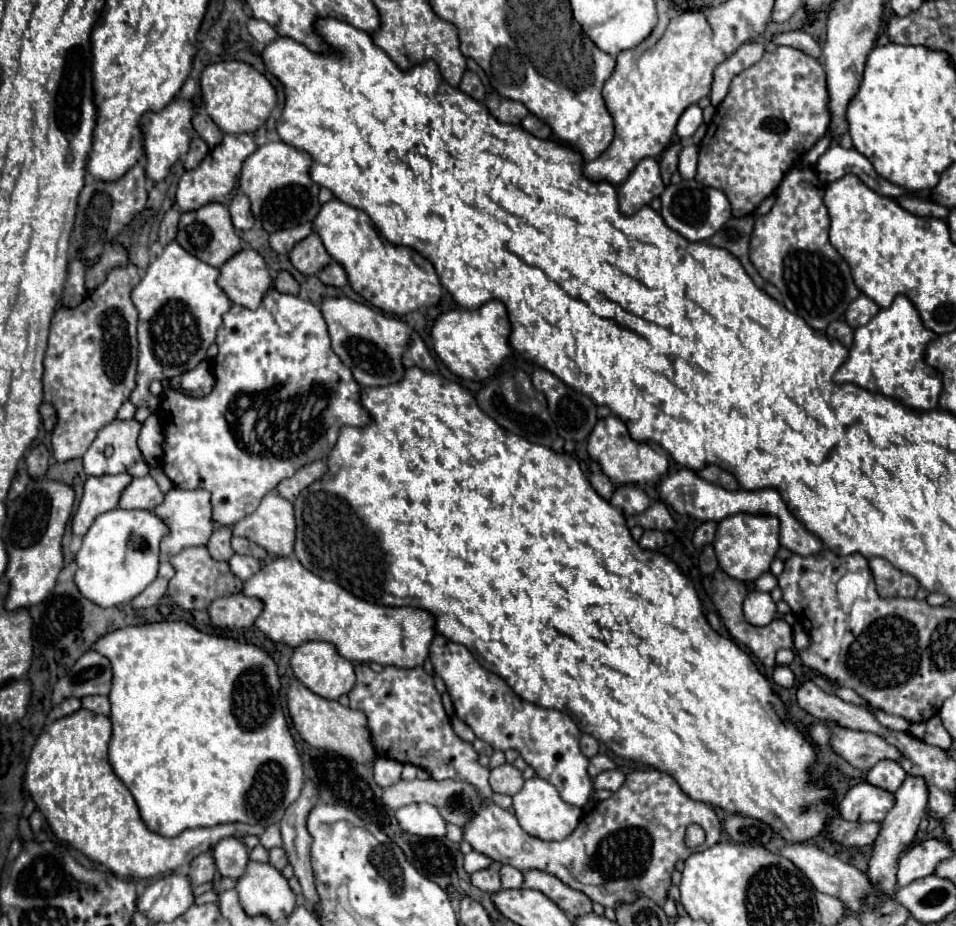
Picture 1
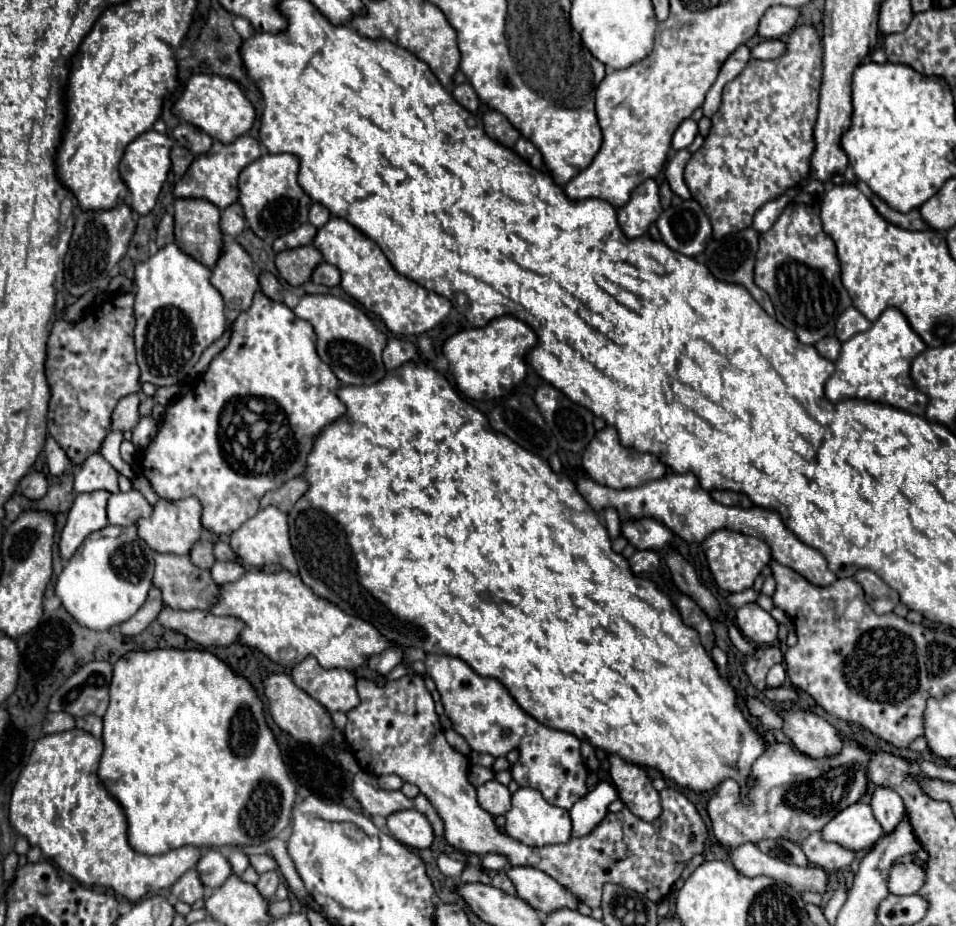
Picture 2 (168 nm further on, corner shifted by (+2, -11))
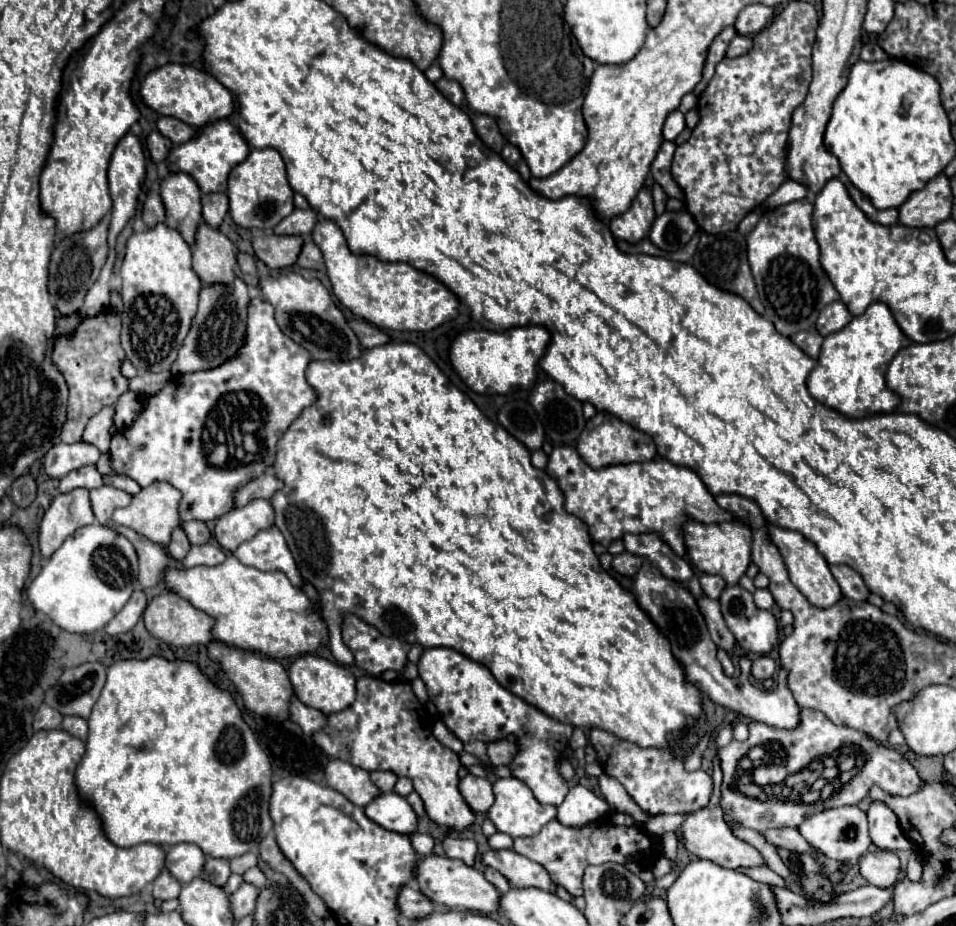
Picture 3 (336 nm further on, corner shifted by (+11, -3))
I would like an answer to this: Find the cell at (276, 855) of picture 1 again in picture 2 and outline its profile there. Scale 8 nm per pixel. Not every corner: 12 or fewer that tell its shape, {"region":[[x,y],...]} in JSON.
{"region":[[270,870],[260,876],[258,890],[268,900],[274,898],[280,882],[278,872]]}

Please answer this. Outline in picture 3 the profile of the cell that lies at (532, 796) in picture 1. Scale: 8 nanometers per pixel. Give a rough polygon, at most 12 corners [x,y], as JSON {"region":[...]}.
{"region":[[513,776],[493,784],[487,818],[513,838],[535,836],[557,814]]}

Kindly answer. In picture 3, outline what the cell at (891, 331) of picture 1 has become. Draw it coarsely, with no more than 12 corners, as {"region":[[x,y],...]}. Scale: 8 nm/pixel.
{"region":[[889,306],[823,340],[809,394],[847,418],[891,414],[893,356]]}

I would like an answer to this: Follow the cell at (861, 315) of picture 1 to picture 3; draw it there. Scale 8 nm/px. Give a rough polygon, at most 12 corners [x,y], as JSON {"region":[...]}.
{"region":[[837,300],[821,310],[815,326],[821,336],[841,330],[853,316]]}

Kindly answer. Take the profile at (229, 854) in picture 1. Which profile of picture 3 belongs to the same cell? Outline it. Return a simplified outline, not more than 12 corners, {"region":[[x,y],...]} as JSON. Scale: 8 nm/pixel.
{"region":[[195,844],[165,852],[165,868],[187,884],[201,876],[205,854]]}

